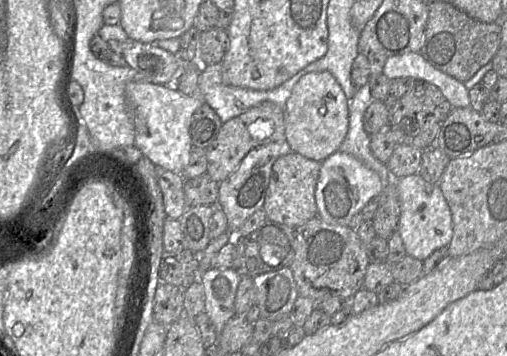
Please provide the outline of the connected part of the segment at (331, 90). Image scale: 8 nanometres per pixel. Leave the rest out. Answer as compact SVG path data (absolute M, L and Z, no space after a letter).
M327 72L305 74L285 104L285 137L292 152L322 162L339 150L348 132L349 101L334 76Z

